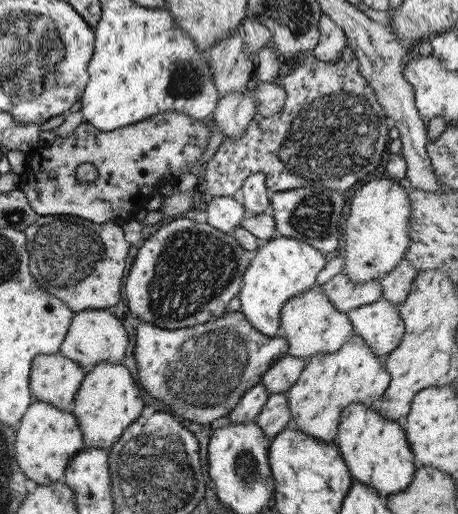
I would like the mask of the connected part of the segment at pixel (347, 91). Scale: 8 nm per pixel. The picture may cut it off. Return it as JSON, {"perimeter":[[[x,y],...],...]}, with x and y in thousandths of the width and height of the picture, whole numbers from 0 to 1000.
{"perimeter":[[[758,88],[742,111],[725,121],[694,119],[677,101],[659,101],[648,107],[644,123],[642,134],[629,138],[622,150],[598,150],[590,158],[611,163],[624,179],[611,218],[581,228],[550,226],[528,267],[483,278],[465,305],[432,333],[430,362],[439,375],[454,375],[463,385],[520,383],[528,354],[548,339],[563,337],[579,342],[579,364],[590,377],[692,360],[749,374],[832,317],[834,296],[849,274],[843,224],[806,161],[784,144],[771,95]]]}

